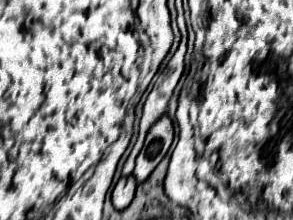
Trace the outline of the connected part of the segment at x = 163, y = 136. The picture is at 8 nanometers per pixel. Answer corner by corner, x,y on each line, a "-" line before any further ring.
164,114
148,130
148,134
144,138
144,146
136,158
134,176
138,182
144,182
150,176
150,172
160,164
160,160
166,156
172,140
174,140
172,120
168,118
168,114

